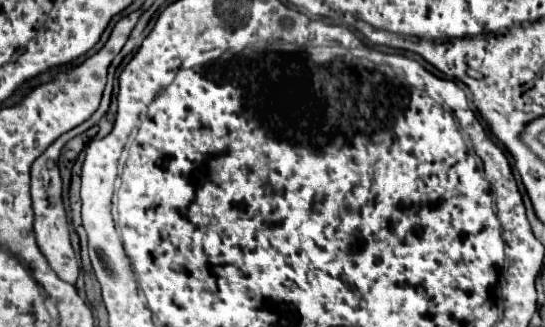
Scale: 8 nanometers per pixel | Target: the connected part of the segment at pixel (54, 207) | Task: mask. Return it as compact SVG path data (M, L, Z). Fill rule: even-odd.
M71 131L63 133L31 165L31 199L33 199L33 213L35 213L33 229L35 229L35 239L37 239L41 253L45 255L49 267L55 271L55 275L59 279L75 285L75 281L79 277L79 265L77 265L77 259L75 259L75 253L71 247L71 239L69 239L67 217L65 217L65 207L63 207L63 199L61 199L61 175L59 175L59 167L57 167L59 151L71 137L73 137Z

